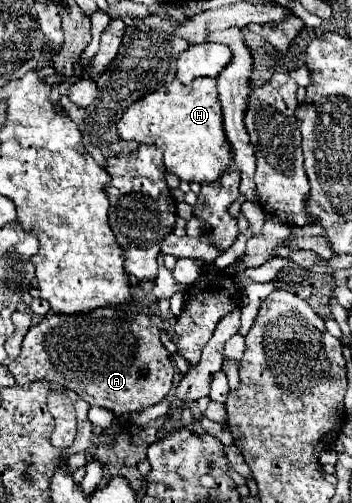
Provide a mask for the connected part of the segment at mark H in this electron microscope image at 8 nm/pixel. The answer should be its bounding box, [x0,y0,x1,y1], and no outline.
[118,78,230,182]

